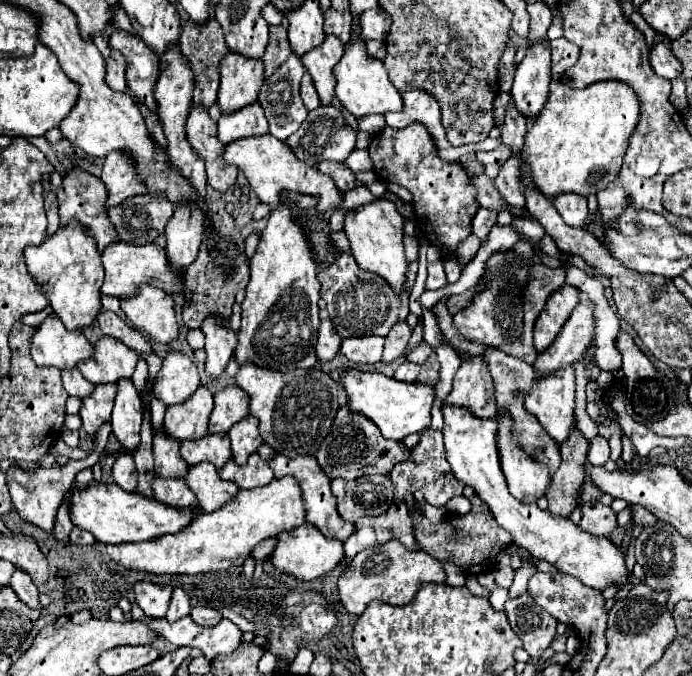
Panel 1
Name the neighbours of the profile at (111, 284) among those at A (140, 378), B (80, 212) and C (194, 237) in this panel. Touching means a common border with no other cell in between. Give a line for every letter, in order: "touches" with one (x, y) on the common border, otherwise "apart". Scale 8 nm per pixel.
A: apart
B: touches (107, 245)
C: touches (167, 261)

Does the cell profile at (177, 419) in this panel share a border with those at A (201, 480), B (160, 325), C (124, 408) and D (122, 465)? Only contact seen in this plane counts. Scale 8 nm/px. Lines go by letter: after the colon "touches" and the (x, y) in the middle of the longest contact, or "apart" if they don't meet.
A: apart
B: apart
C: apart
D: apart

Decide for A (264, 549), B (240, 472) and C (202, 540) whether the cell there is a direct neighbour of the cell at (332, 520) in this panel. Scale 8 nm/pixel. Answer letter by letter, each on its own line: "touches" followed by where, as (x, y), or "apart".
A: apart
B: touches (270, 469)
C: touches (300, 491)

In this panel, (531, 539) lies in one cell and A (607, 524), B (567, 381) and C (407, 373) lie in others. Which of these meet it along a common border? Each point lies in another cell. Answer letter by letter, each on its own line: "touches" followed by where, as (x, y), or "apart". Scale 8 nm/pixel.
A: touches (591, 533)
B: apart
C: apart

